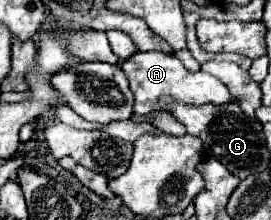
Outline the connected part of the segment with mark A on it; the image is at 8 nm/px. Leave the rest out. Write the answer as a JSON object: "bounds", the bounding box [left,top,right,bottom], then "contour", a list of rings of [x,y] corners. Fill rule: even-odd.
{"bounds":[122,51,232,115],"contour":[[[146,51],[146,53],[136,53],[128,61],[122,63],[122,71],[126,73],[130,81],[130,89],[134,93],[134,113],[136,115],[146,115],[152,111],[164,111],[164,105],[160,105],[160,97],[168,95],[176,103],[184,105],[204,105],[204,103],[214,103],[214,105],[224,105],[232,101],[230,91],[226,89],[220,79],[198,71],[198,73],[188,73],[182,65],[180,59],[168,53],[160,51]]]}

